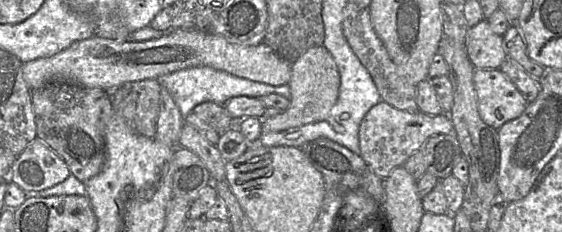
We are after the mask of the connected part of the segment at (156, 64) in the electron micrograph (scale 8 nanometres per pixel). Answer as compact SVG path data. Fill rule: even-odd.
M176 29L148 41L117 41L98 35L76 41L50 57L23 63L23 78L31 91L50 82L67 82L88 88L114 90L144 79L158 79L175 71L208 66L237 77L272 86L288 84L291 63L277 55L264 42L255 46L233 44L224 37L195 29Z

